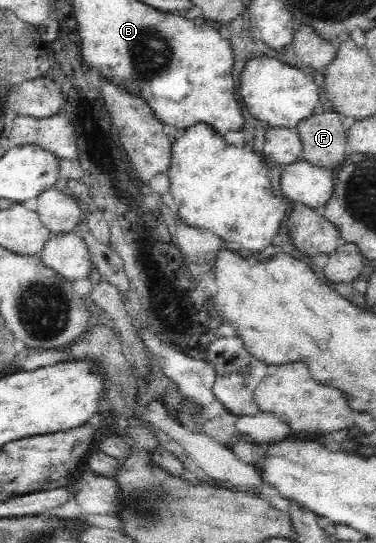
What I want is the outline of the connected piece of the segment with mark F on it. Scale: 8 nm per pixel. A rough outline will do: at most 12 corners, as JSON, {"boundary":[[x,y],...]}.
{"boundary":[[337,112],[297,123],[303,159],[341,165],[346,129]]}

